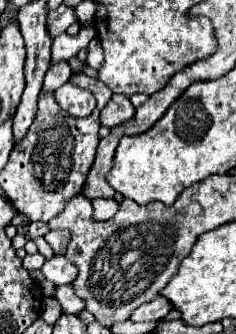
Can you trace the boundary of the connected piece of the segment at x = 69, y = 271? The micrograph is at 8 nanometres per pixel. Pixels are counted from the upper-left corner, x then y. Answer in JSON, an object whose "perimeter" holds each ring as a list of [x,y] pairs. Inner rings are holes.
{"perimeter":[[[54,254],[54,256],[46,258],[46,262],[42,266],[42,274],[52,284],[62,286],[62,284],[74,282],[74,278],[78,276],[78,268],[64,254]]]}

